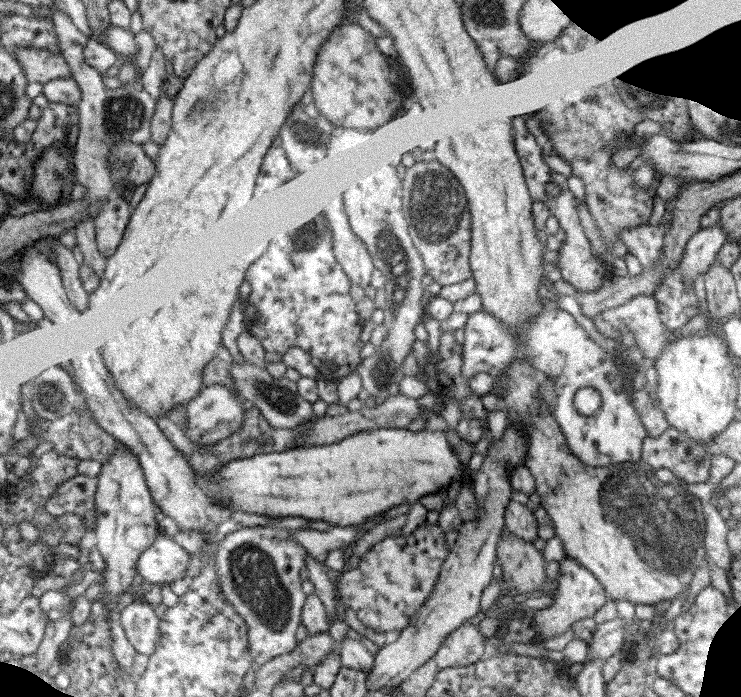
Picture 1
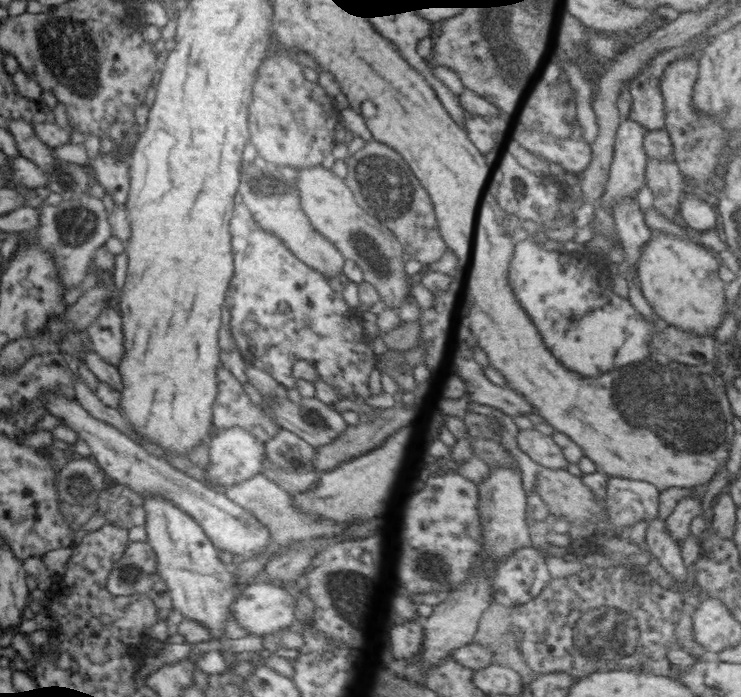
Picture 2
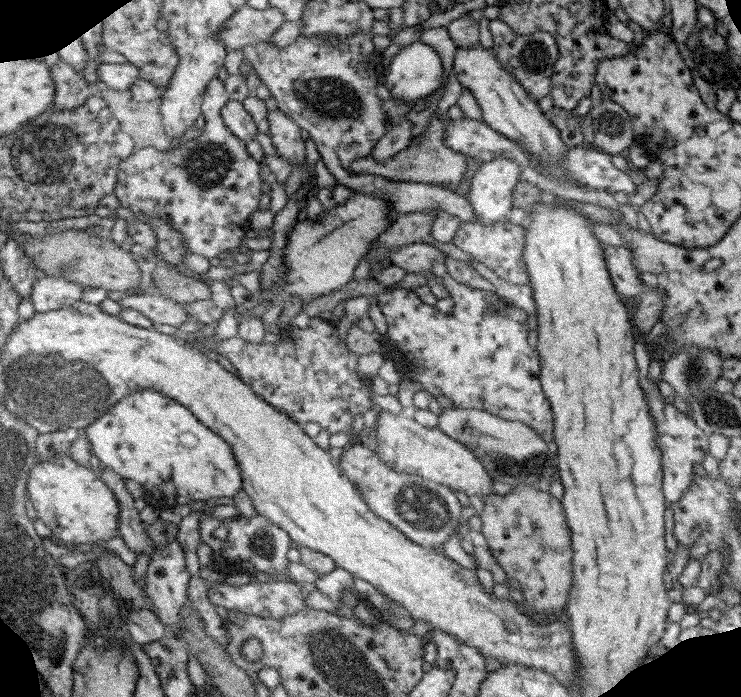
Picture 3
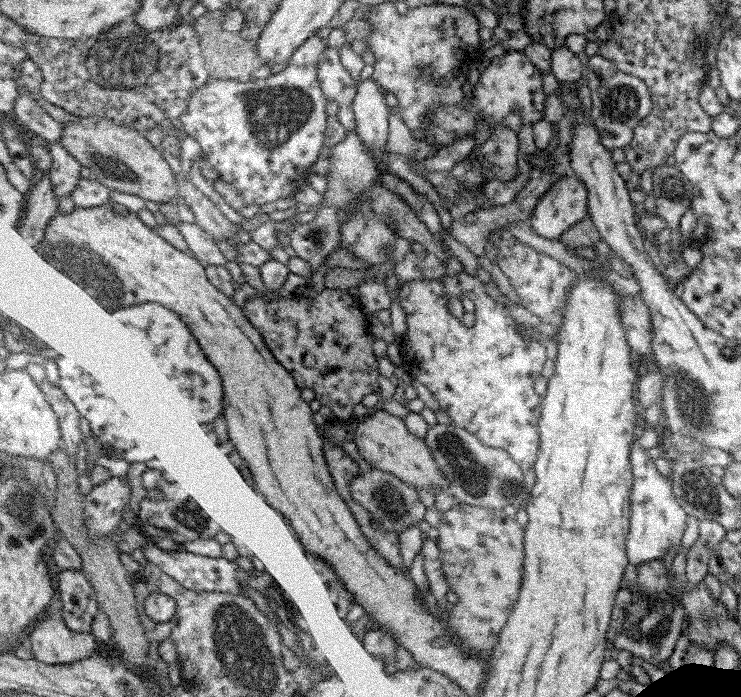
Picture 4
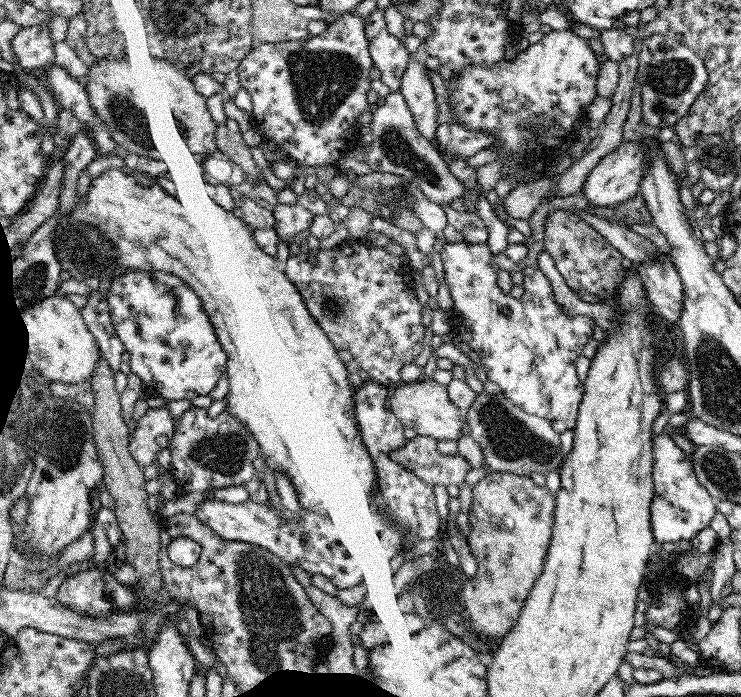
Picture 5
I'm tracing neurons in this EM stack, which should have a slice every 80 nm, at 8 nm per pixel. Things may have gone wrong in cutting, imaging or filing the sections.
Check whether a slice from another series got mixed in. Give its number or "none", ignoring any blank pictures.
none

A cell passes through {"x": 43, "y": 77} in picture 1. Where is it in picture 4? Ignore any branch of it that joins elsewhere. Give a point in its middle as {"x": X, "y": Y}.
{"x": 740, "y": 477}

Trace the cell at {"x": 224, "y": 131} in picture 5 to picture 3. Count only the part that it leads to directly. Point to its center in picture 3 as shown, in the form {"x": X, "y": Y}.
{"x": 173, "y": 285}

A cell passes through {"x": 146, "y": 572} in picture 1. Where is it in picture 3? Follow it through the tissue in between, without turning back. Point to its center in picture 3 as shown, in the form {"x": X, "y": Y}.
{"x": 415, "y": 73}

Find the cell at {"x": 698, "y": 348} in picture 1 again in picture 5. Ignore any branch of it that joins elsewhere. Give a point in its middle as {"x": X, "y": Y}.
{"x": 55, "y": 335}

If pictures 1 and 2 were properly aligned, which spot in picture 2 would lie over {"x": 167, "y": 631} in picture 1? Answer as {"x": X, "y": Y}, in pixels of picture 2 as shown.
{"x": 294, "y": 680}

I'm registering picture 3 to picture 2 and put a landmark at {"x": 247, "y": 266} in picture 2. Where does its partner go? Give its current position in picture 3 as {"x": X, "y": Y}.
{"x": 525, "y": 387}

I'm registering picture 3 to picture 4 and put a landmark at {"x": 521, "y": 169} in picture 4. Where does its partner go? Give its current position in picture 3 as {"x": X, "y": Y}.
{"x": 450, "y": 154}

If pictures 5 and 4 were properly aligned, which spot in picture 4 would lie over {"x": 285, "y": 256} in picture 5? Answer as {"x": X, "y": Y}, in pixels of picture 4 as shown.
{"x": 242, "y": 296}

